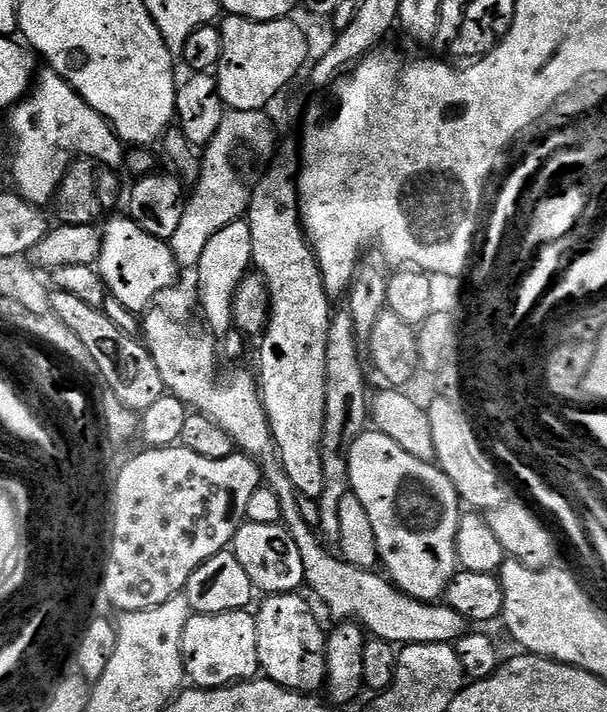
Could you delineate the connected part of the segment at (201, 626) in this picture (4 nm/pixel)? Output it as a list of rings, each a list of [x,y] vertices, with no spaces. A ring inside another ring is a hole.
[[[251,611],[189,615],[180,638],[184,675],[197,688],[226,688],[253,679],[260,672],[256,645],[256,617]]]

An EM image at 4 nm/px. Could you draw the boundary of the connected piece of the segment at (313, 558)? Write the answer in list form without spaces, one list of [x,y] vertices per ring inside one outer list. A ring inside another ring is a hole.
[[[308,534],[312,536],[299,536],[295,537],[296,545],[298,546],[298,550],[302,554],[302,566],[304,567],[304,584],[307,587],[312,587],[312,592],[317,596],[318,599],[321,600],[322,603],[328,607],[328,612],[332,616],[337,616],[335,619],[340,622],[351,622],[354,624],[359,624],[361,628],[364,629],[365,633],[369,637],[385,640],[386,643],[393,646],[403,646],[405,644],[451,644],[455,645],[457,640],[463,638],[463,636],[467,636],[470,631],[469,621],[464,619],[462,614],[458,614],[453,608],[448,607],[447,603],[444,602],[425,602],[422,600],[414,600],[409,596],[404,595],[403,592],[397,590],[383,575],[375,576],[377,573],[375,571],[369,570],[367,568],[356,568],[350,563],[345,562],[339,555],[333,554],[331,556],[330,553],[327,552],[326,549],[323,548],[320,543],[322,543],[321,537],[316,534]]]

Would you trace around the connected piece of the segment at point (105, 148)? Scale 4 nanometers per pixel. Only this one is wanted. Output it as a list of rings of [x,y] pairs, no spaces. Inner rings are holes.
[[[45,71],[44,81],[33,87],[19,104],[7,113],[12,135],[12,180],[20,199],[33,206],[51,201],[60,182],[77,158],[109,164],[116,170],[126,160],[126,148],[111,124],[98,115],[63,78]]]

